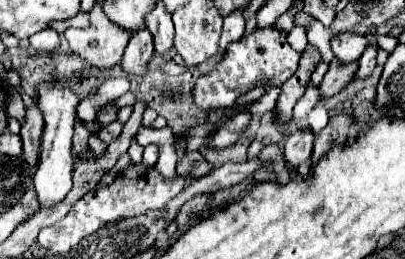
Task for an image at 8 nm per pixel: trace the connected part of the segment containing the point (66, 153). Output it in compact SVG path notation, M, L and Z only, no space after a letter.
M42 83L40 85L40 101L38 107L44 115L44 133L42 133L42 151L40 163L34 173L34 187L38 193L40 207L52 207L54 203L62 201L66 193L72 189L72 133L76 121L76 105L78 95L66 83Z

